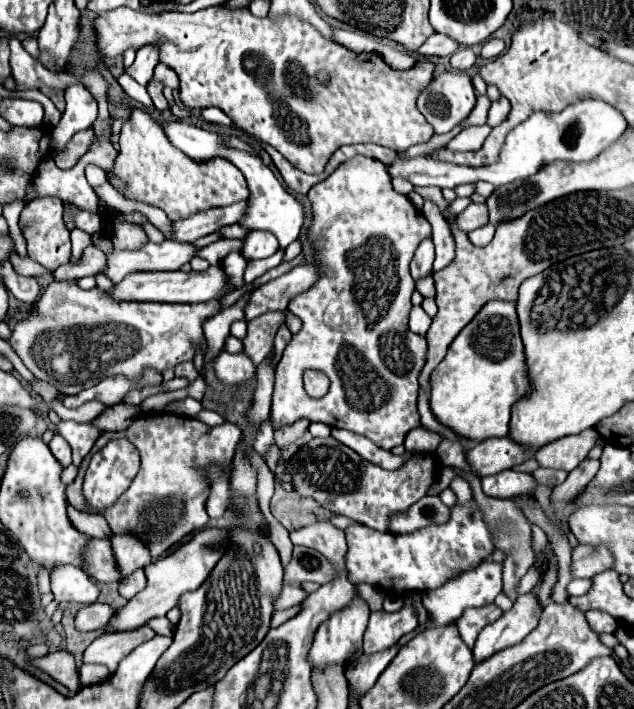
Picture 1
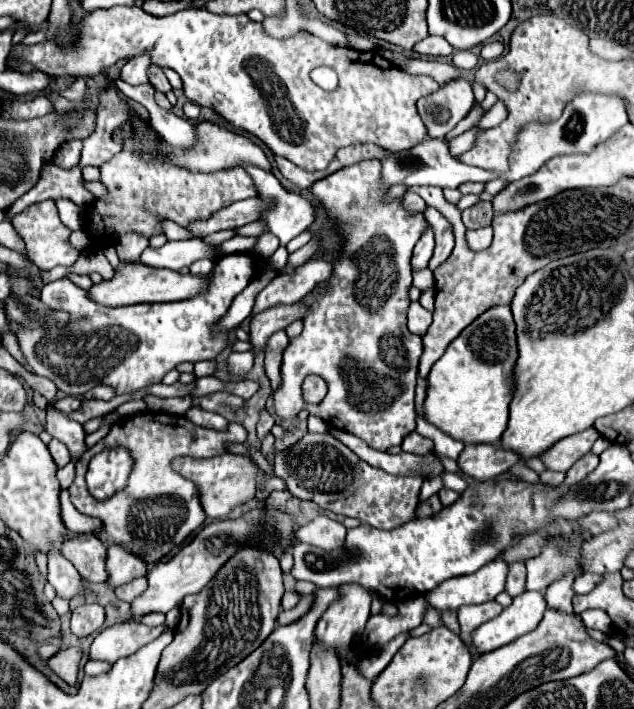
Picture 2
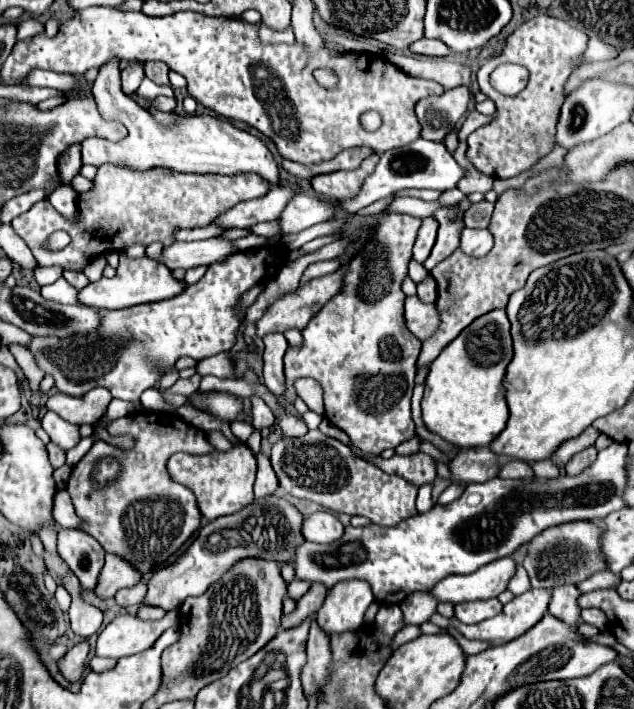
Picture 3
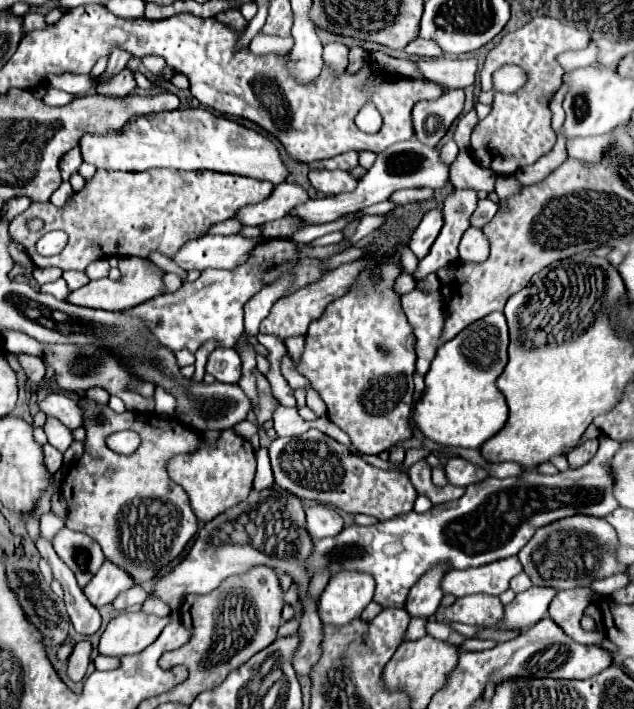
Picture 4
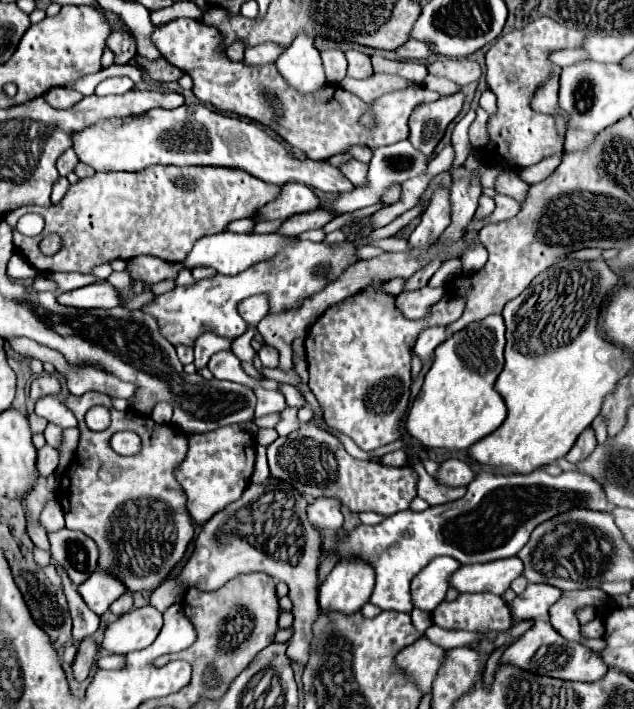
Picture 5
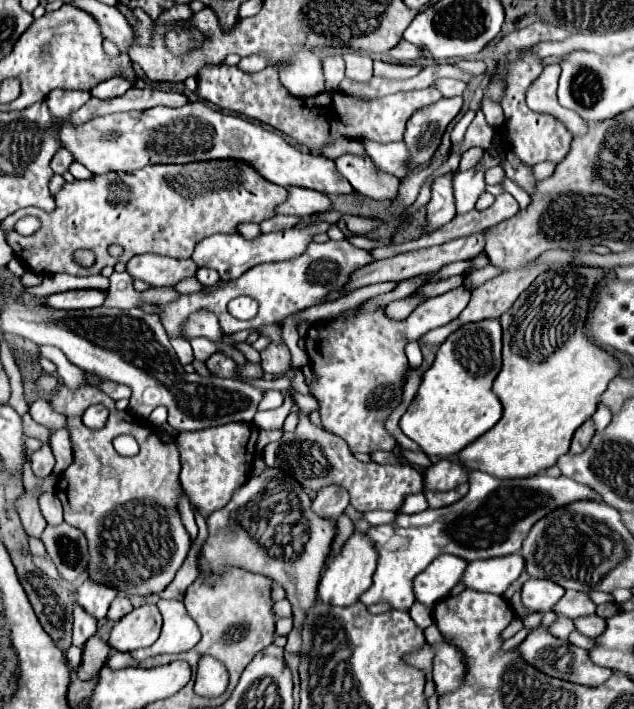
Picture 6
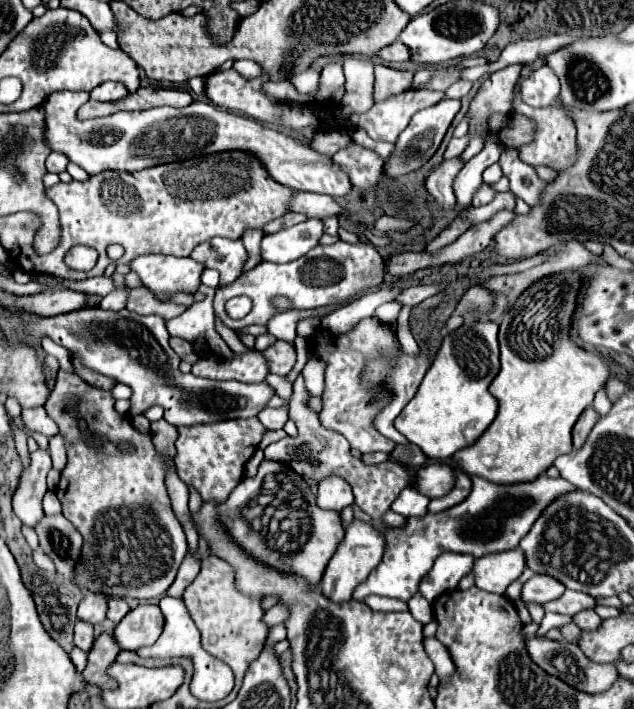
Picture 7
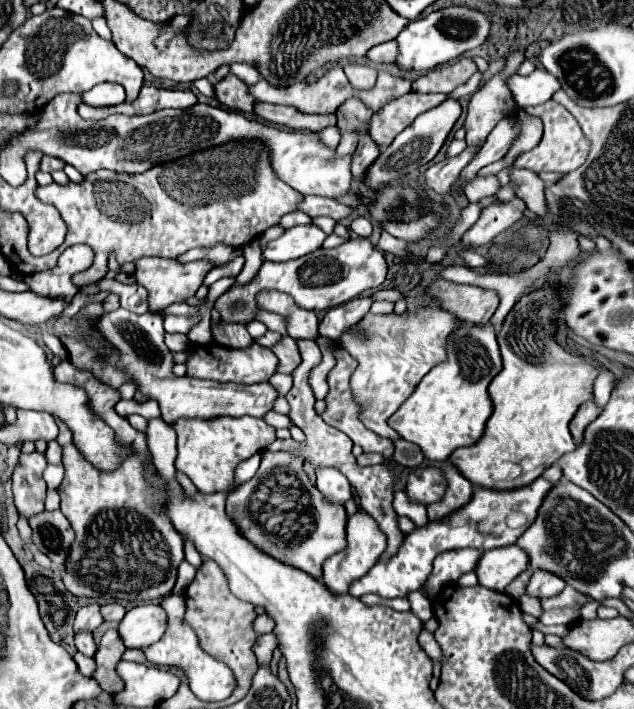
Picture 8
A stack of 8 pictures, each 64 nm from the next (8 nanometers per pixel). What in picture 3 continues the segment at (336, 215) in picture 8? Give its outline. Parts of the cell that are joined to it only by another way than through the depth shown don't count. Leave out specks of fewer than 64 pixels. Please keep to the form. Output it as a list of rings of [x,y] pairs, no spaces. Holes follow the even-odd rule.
[[[278,186],[278,188],[272,188],[262,198],[236,204],[236,208],[230,208],[228,212],[224,212],[224,216],[220,216],[220,220],[216,222],[226,228],[250,228],[258,222],[276,220],[294,196],[296,196],[294,188]]]

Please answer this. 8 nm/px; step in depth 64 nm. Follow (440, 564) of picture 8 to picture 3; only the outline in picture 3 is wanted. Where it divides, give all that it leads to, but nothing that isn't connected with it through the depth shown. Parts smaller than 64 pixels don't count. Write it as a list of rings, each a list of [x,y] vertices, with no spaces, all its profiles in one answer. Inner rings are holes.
[[[430,590],[412,592],[400,604],[406,624],[422,624],[422,622],[430,620],[430,616],[436,612],[436,606],[438,606],[438,600],[436,600],[436,596]]]

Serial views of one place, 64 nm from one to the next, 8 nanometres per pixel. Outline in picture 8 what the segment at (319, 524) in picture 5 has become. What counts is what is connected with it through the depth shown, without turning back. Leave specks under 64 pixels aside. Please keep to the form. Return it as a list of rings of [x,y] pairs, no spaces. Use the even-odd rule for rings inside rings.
[[[318,468],[316,470],[316,486],[318,490],[332,502],[344,504],[348,498],[352,498],[352,486],[348,480],[336,470],[336,468]]]

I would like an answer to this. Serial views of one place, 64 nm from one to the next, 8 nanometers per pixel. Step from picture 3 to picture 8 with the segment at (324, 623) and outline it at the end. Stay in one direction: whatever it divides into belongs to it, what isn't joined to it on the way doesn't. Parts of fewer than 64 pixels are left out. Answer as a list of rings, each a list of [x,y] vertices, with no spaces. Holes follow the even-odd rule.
[[[358,508],[358,512],[348,518],[346,532],[348,532],[348,546],[346,546],[346,550],[330,556],[324,562],[324,566],[322,566],[322,570],[324,570],[322,580],[336,594],[346,594],[348,592],[348,584],[358,580],[358,578],[362,578],[376,564],[378,556],[386,550],[386,536],[384,536],[384,532],[378,528],[376,520],[362,508]]]

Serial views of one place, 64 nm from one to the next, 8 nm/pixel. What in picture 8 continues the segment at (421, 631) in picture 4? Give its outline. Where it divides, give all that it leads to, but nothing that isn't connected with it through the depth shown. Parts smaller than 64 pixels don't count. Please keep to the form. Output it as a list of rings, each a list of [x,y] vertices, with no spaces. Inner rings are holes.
[[[414,590],[408,592],[407,598],[412,604],[412,612],[422,620],[422,622],[428,622],[434,614],[432,614],[432,608],[430,608],[430,600],[422,594],[422,590]]]

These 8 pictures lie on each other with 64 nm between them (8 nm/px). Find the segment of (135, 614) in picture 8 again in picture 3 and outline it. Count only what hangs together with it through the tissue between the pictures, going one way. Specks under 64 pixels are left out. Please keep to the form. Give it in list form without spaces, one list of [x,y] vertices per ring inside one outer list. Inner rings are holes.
[[[168,611],[162,620],[140,620],[132,614],[116,616],[98,635],[95,654],[104,658],[122,658],[150,648],[166,628],[178,627],[180,612]]]

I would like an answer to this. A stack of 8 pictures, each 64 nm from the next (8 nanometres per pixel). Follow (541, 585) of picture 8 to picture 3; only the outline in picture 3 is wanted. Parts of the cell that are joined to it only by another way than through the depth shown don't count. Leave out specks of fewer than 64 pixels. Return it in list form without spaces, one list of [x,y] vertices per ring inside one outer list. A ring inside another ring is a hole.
[[[530,588],[528,592],[516,596],[512,602],[508,602],[504,606],[504,610],[490,618],[490,620],[484,620],[480,624],[472,624],[472,626],[466,626],[462,624],[460,620],[456,618],[446,618],[444,622],[444,628],[450,628],[454,626],[462,636],[466,636],[468,640],[490,640],[492,644],[502,644],[502,642],[508,642],[508,640],[514,640],[518,636],[522,636],[524,632],[528,632],[534,624],[540,622],[540,618],[546,614],[548,610],[548,602],[550,602],[550,596],[552,596],[552,590],[538,590],[538,588]]]

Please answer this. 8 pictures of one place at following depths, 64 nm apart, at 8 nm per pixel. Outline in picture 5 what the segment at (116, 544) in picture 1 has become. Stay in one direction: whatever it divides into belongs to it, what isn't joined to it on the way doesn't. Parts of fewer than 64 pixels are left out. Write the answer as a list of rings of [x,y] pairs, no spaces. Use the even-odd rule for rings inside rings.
[[[94,572],[84,584],[78,586],[78,594],[82,596],[82,600],[98,616],[102,616],[110,608],[110,604],[124,592],[124,584],[104,572]]]

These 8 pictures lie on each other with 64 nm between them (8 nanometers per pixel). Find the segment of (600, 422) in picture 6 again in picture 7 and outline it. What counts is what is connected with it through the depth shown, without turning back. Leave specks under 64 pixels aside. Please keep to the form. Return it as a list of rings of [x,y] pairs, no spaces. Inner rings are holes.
[[[604,384],[604,386],[596,392],[596,398],[594,398],[594,410],[596,410],[600,416],[606,416],[610,406],[612,406],[612,402],[610,402],[608,396],[606,396],[606,384]]]

